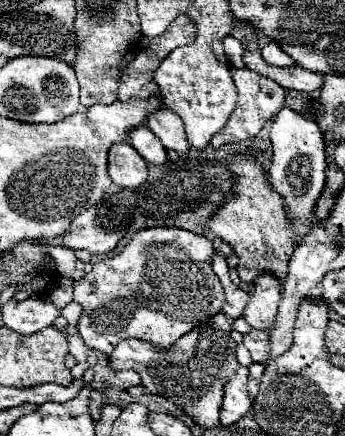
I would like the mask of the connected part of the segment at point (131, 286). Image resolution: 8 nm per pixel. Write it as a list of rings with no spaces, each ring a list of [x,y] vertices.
[[[145,228],[137,230],[129,244],[115,256],[93,264],[93,270],[81,280],[75,280],[75,302],[83,306],[79,332],[85,344],[109,356],[125,338],[151,342],[153,346],[169,348],[197,324],[209,320],[223,308],[223,288],[211,270],[213,244],[205,236],[185,232],[181,228]]]

